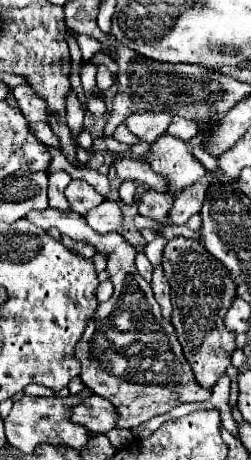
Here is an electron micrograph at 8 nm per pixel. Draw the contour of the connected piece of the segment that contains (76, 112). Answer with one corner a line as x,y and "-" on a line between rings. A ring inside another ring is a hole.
74,90
68,92
66,96
66,118
68,118
68,126
72,130
72,134
76,136
82,128
84,128
84,110
82,110
82,104
78,100
78,94

